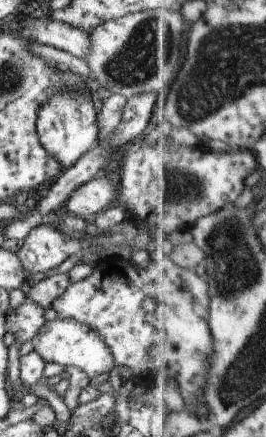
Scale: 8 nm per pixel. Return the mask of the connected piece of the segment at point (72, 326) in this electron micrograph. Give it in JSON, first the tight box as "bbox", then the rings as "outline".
{"bbox":[34,318,114,379],"outline":[[[62,318],[46,321],[36,337],[38,337],[38,342],[37,345],[34,344],[34,351],[44,359],[45,364],[57,363],[63,365],[66,369],[80,367],[89,379],[96,377],[96,375],[102,375],[102,373],[109,373],[114,367],[110,349],[102,341],[98,331],[94,331],[88,325],[82,325],[78,321]]]}

